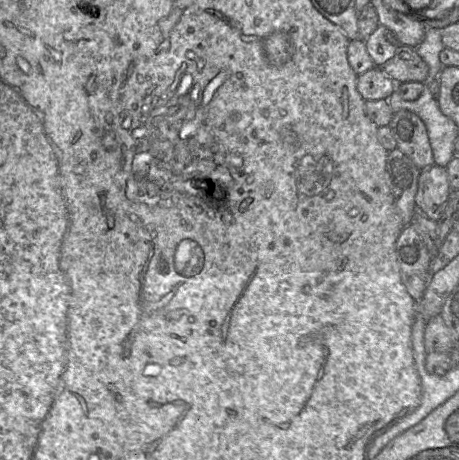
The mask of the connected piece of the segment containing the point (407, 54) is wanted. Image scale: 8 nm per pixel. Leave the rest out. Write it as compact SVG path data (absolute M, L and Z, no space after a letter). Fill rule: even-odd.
M399 45L393 58L382 69L396 84L405 82L425 82L429 67L419 56L416 48Z

